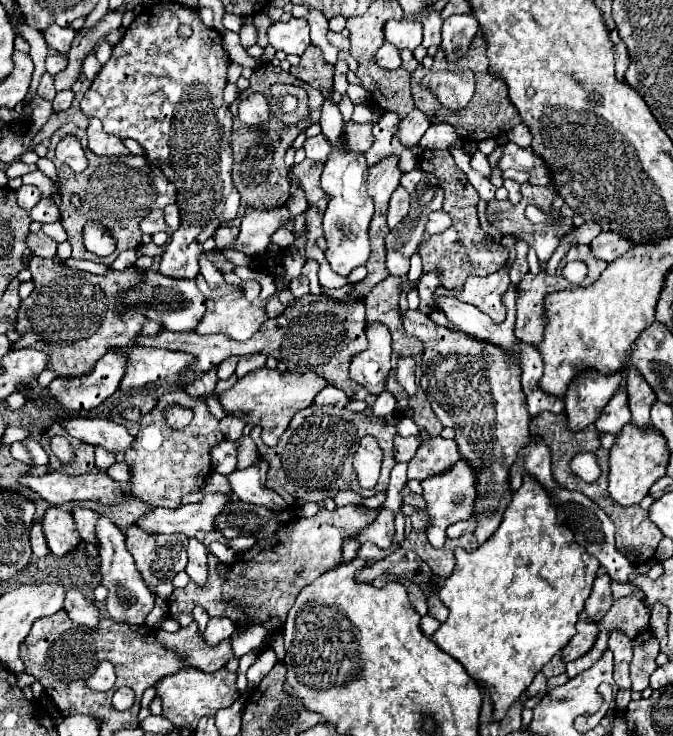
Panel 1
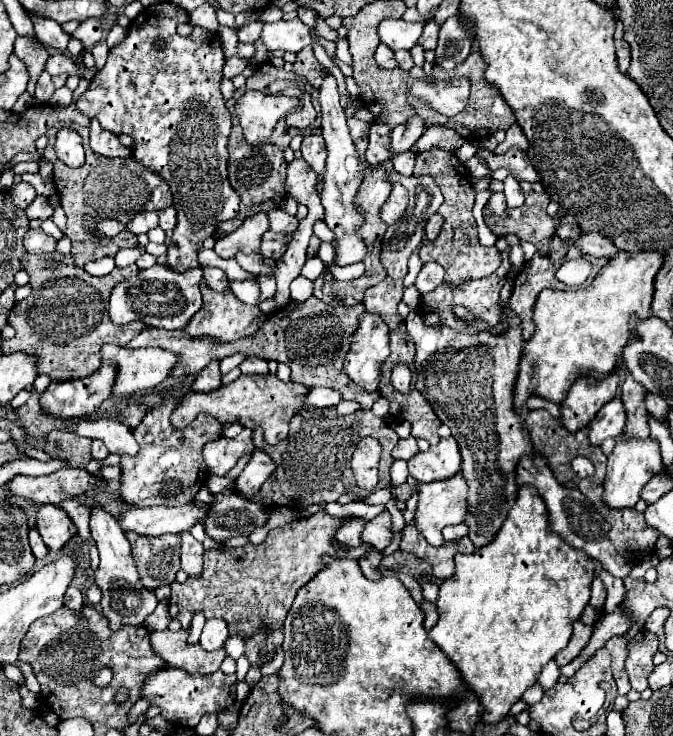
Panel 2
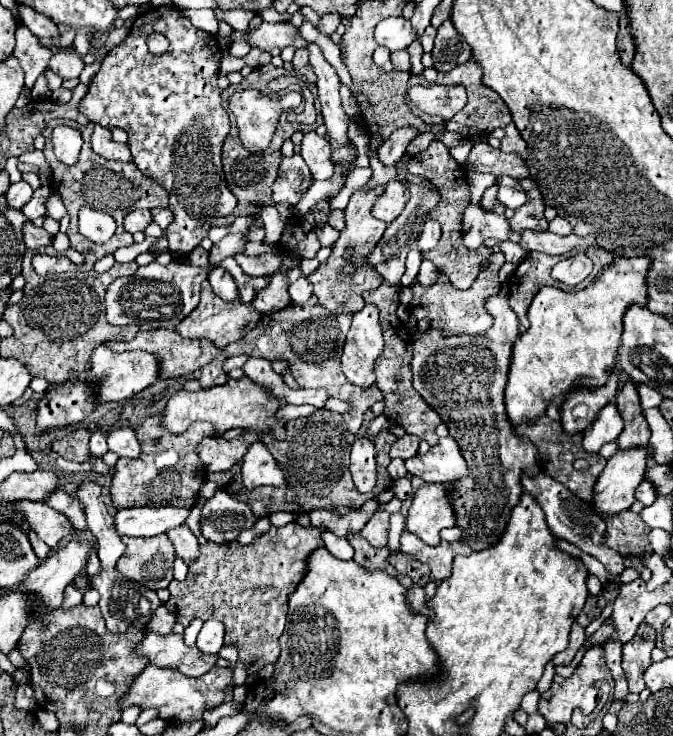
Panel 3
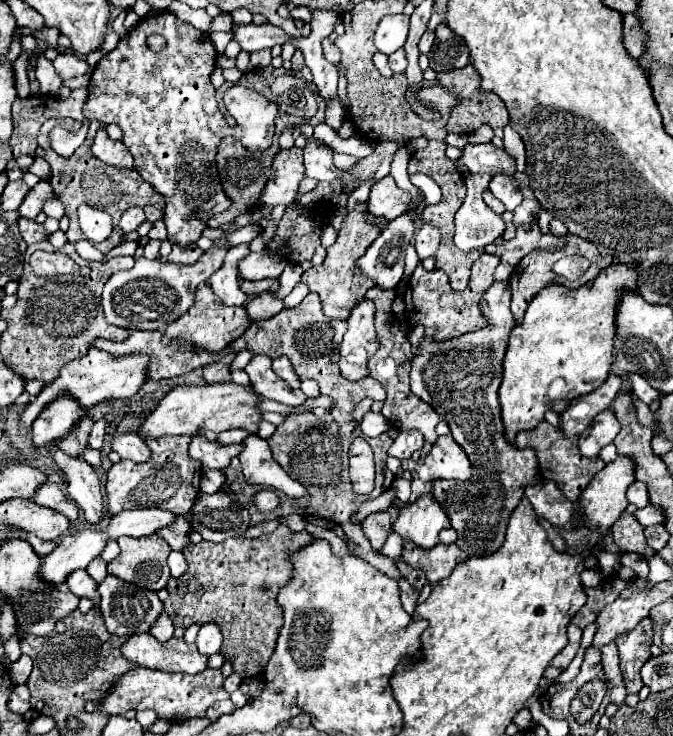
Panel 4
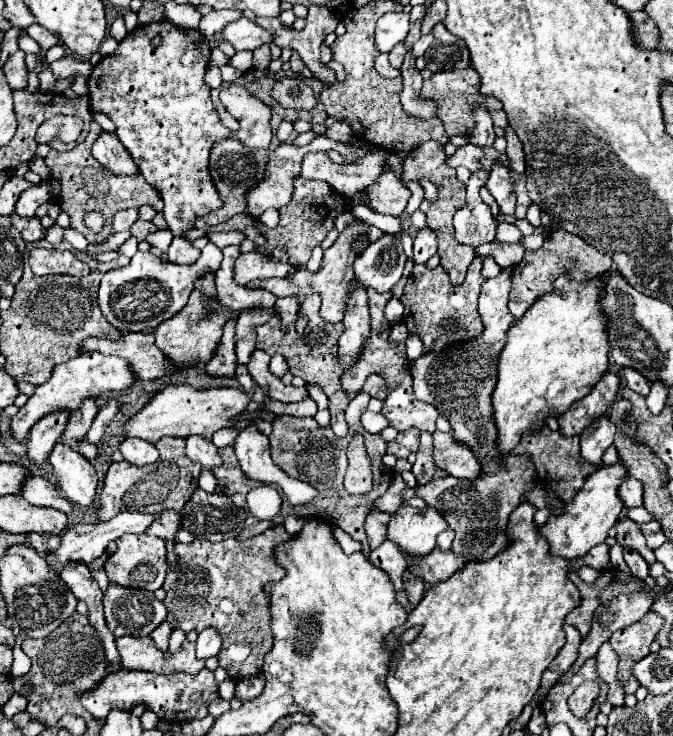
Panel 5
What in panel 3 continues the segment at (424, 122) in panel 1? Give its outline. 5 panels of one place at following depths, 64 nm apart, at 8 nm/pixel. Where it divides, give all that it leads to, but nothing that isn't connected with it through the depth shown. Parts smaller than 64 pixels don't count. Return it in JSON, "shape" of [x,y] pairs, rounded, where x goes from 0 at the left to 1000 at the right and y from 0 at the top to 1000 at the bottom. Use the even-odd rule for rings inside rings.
{"shape":[[[594,174],[588,177],[577,190],[571,190],[562,201],[562,217],[577,228],[585,226],[588,217],[594,217],[603,209],[603,198],[609,196],[612,188],[618,188],[618,177],[615,174]]]}

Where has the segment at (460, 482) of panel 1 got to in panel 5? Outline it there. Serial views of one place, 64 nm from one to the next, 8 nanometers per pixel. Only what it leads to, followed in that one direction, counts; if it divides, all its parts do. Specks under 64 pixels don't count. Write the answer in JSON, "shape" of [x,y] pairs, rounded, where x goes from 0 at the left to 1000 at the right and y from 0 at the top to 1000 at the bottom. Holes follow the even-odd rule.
{"shape":[[[609,685],[594,688],[577,709],[574,731],[585,736],[594,750],[606,758],[630,758],[648,742],[648,728],[663,720],[666,712],[642,690],[612,690]]]}

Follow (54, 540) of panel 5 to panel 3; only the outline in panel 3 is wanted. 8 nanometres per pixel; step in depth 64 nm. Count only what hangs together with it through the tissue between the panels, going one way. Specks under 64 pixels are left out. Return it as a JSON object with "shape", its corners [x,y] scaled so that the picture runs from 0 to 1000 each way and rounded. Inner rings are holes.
{"shape":[[[48,720],[42,723],[42,731],[45,731],[45,739],[48,739],[48,745],[51,745],[51,750],[53,750],[53,755],[56,755],[59,761],[65,761],[65,758],[77,750],[77,747],[74,747],[74,745],[71,745]]]}

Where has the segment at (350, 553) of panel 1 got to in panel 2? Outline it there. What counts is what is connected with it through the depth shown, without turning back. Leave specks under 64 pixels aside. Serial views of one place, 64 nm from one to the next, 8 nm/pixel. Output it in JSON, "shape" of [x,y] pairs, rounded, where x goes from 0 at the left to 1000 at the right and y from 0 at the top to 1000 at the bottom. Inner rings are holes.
{"shape":[[[529,701],[508,704],[508,709],[505,709],[502,720],[499,720],[499,734],[514,739],[514,742],[529,745],[535,739],[538,717],[541,717],[541,704],[529,704]]]}

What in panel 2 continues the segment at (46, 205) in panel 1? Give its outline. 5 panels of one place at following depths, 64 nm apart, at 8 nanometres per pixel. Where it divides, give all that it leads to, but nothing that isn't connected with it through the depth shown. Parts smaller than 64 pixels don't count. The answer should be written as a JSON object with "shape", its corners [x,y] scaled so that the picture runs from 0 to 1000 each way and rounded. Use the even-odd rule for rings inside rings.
{"shape":[[[53,266],[51,274],[48,274],[48,280],[39,283],[39,293],[42,296],[59,296],[59,299],[74,296],[77,288],[80,285],[77,285],[77,280],[74,280],[74,274],[71,274],[68,266]]]}

